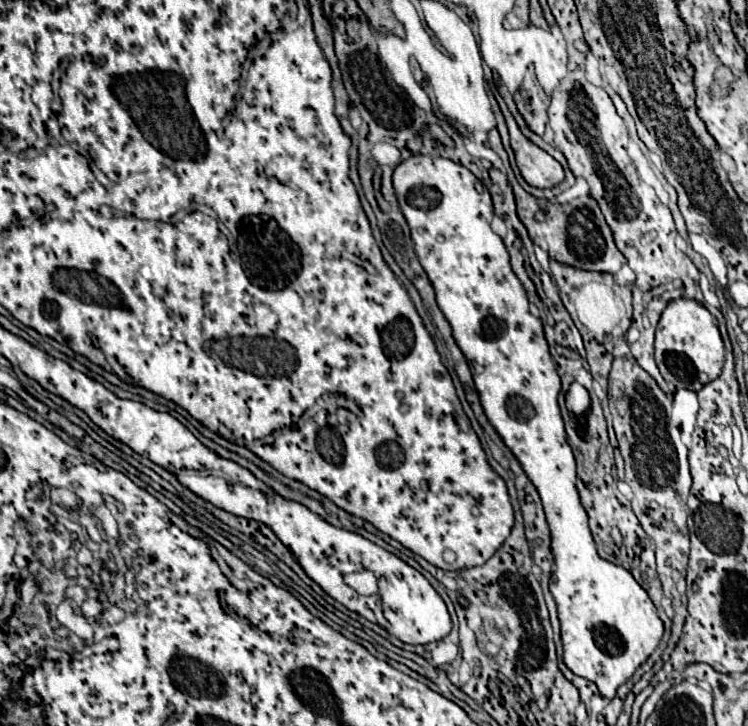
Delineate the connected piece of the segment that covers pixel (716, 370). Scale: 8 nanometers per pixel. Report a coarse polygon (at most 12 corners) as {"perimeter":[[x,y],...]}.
{"perimeter":[[672,300],[654,358],[676,390],[722,372],[724,344],[696,300]]}

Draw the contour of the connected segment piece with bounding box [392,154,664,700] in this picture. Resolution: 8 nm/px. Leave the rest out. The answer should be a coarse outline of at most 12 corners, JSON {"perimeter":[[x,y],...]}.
{"perimeter":[[468,168],[392,186],[482,410],[540,494],[564,664],[612,700],[664,632],[600,558],[542,322]]}

